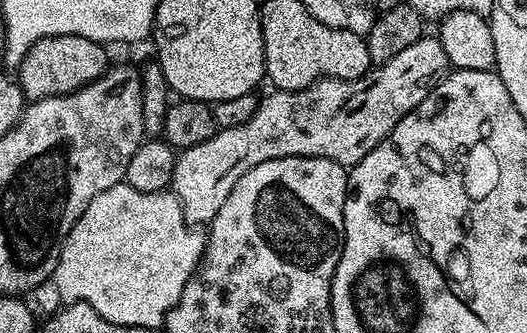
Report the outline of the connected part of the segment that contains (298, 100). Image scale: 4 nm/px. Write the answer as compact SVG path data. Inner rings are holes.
M423 37L416 45L408 45L396 57L371 66L366 74L358 79L319 79L310 87L299 91L271 90L267 99L259 102L256 113L244 125L232 129L218 129L208 141L200 141L200 145L192 145L177 152L174 160L174 175L170 179L170 187L180 201L186 222L191 225L209 225L220 213L220 205L232 193L236 181L248 173L248 169L256 169L264 161L283 159L289 155L305 155L316 159L331 159L343 165L358 163L380 141L396 129L398 122L408 114L441 79L446 78L450 62L444 53L444 45L436 37Z

